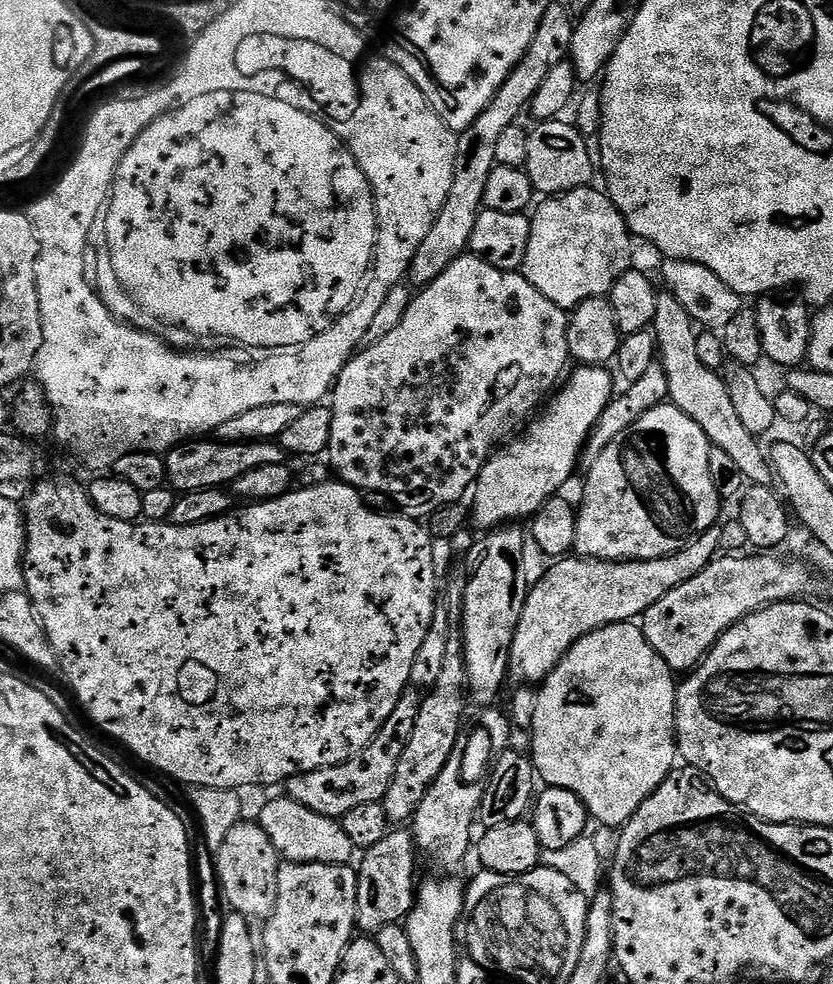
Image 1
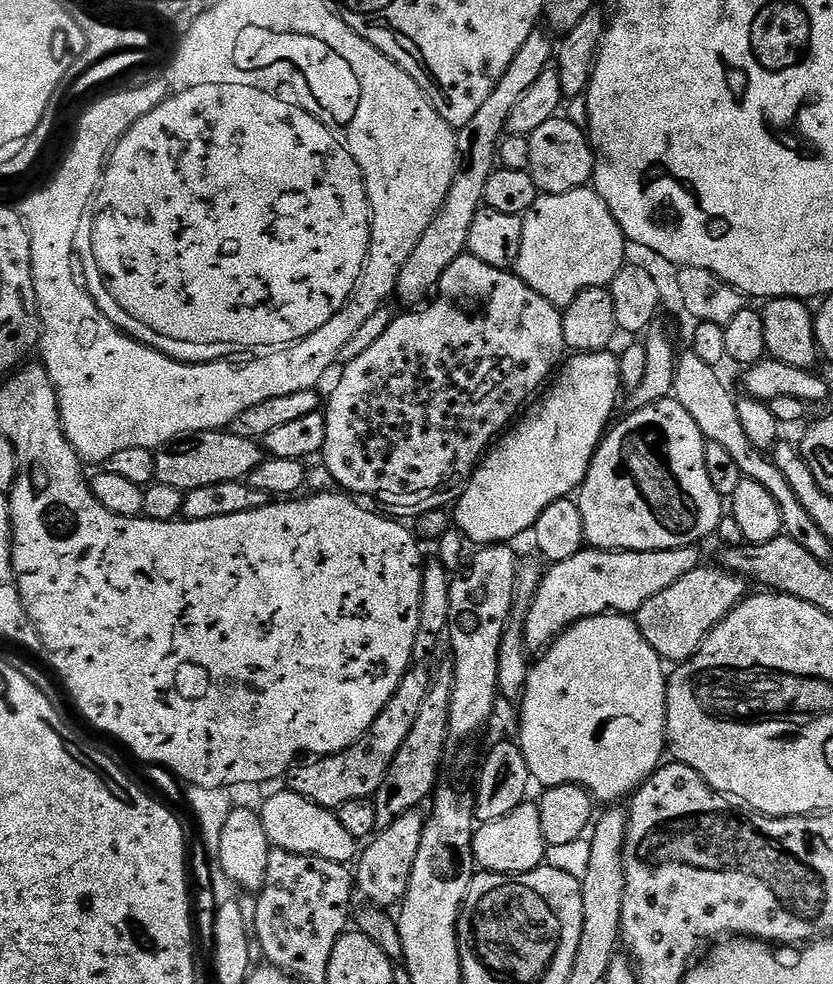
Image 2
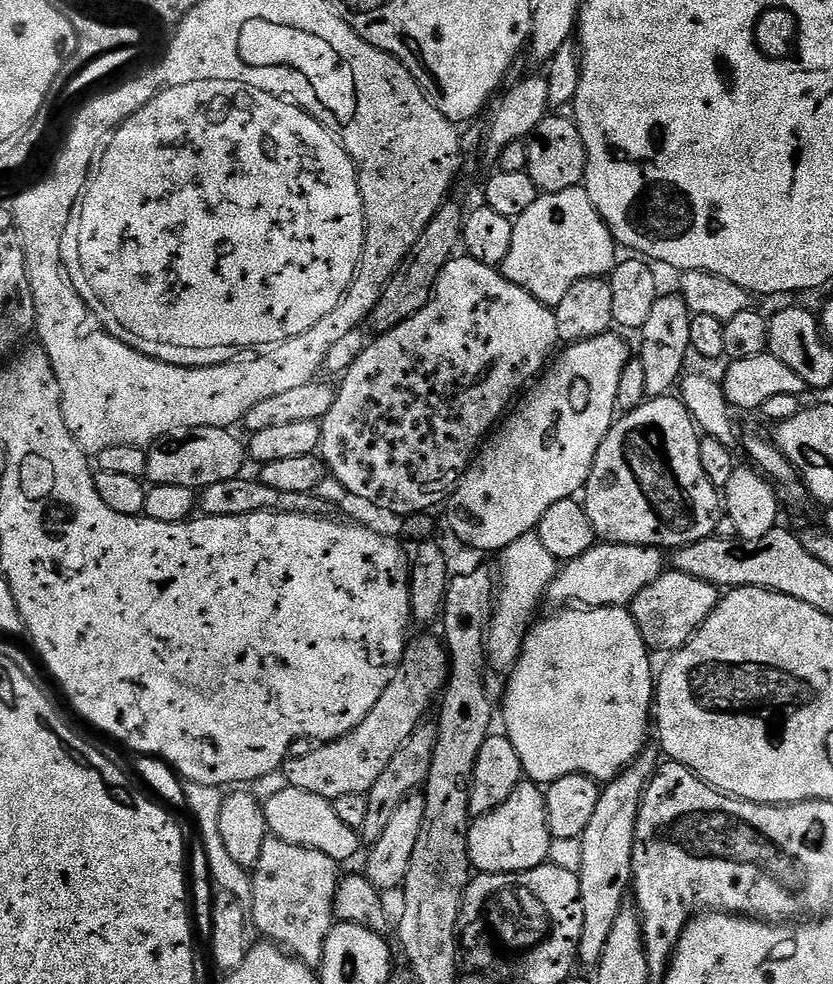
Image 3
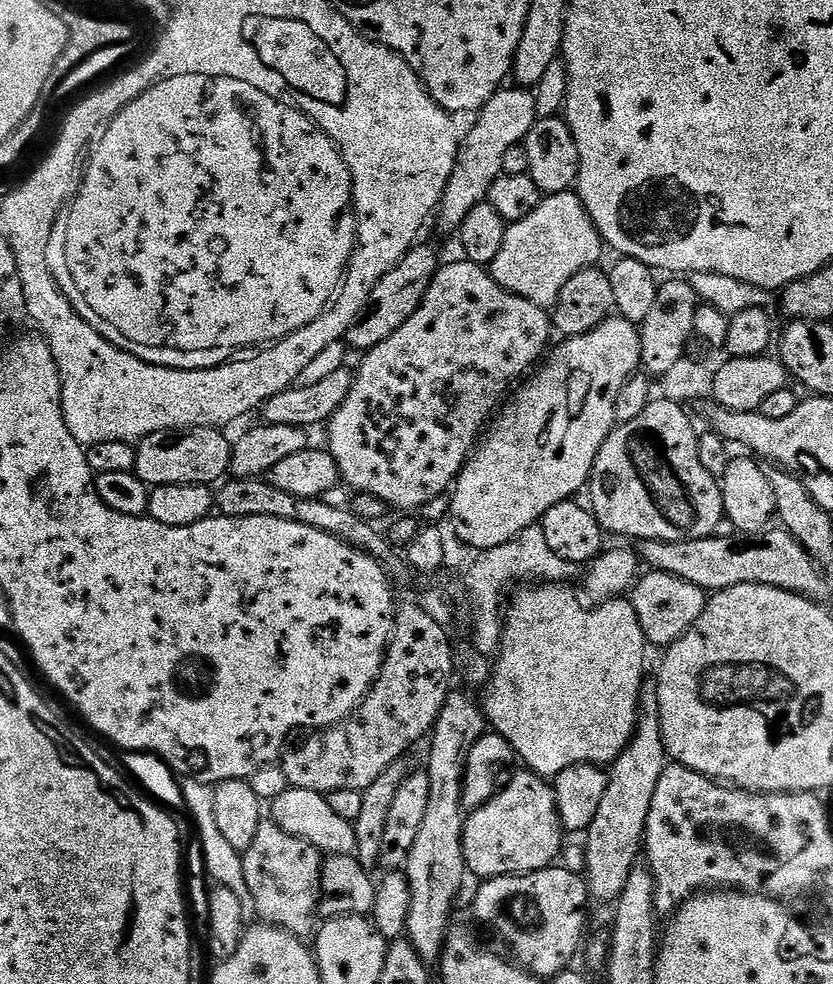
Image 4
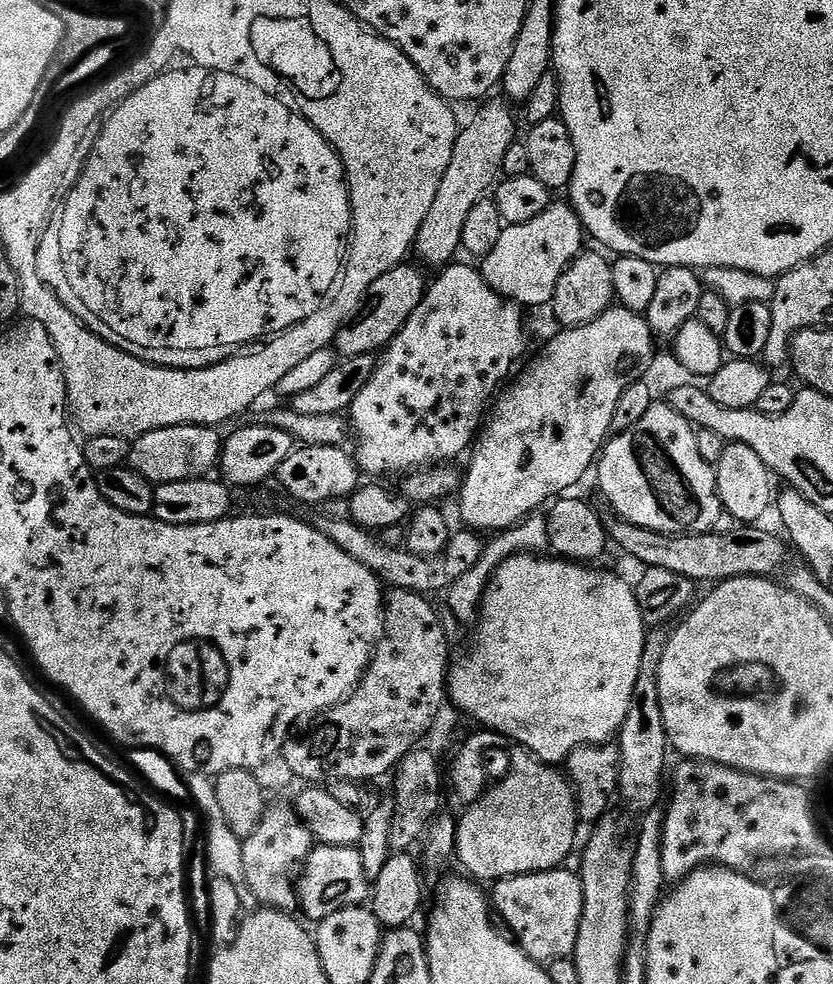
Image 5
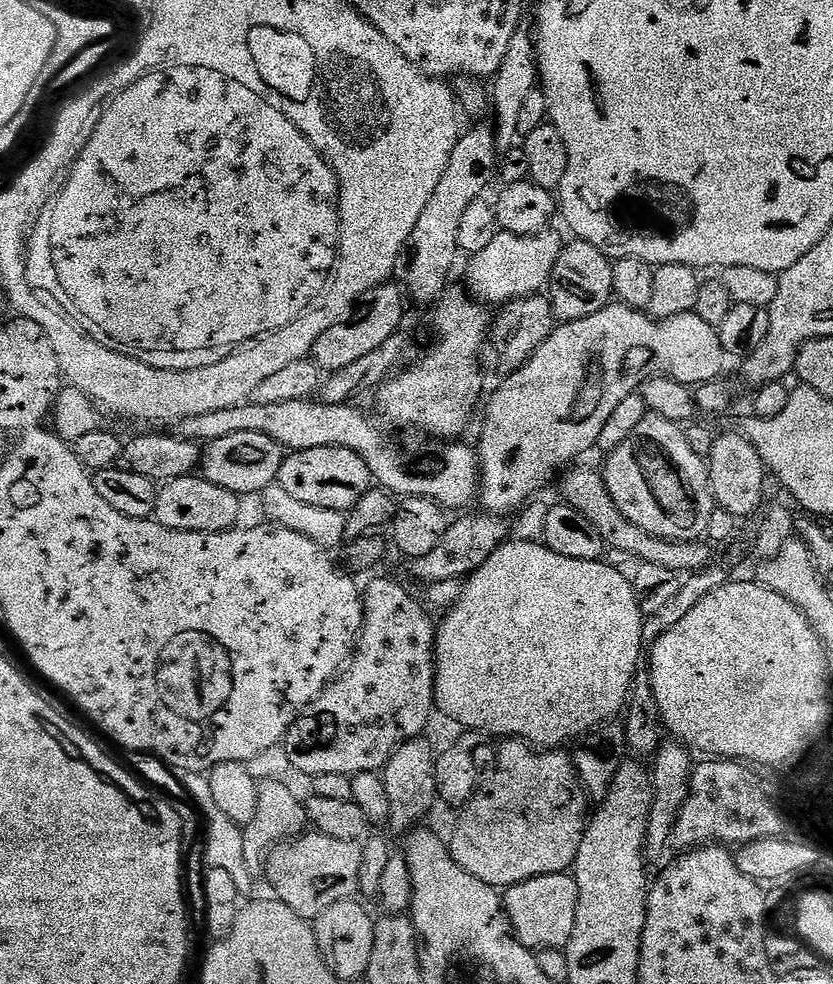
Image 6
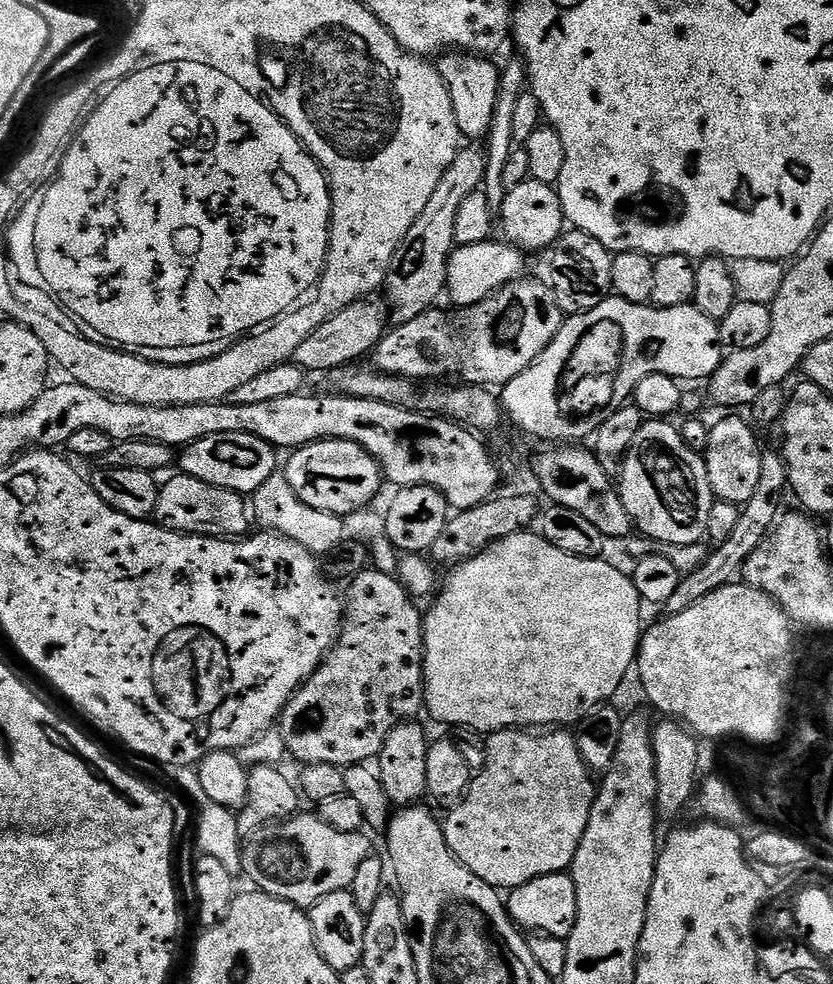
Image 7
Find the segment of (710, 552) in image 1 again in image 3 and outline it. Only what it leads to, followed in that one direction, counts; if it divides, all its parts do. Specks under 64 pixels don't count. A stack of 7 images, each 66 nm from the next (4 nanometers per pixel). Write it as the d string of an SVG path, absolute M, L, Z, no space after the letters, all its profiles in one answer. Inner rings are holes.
M597 542L590 550L586 550L586 554L582 554L582 558L569 560L559 569L546 596L556 606L583 606L588 610L619 608L631 605L635 596L659 580L665 571L666 556L661 549L637 544Z

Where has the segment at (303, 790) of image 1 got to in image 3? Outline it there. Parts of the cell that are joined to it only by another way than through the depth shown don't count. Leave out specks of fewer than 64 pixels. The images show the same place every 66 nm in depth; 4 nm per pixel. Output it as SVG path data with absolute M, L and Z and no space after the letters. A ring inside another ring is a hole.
M416 635L409 639L408 646L404 649L404 663L390 682L390 686L386 686L386 694L382 694L382 698L378 698L374 710L370 710L366 719L357 728L350 730L350 734L337 740L321 743L319 746L313 747L316 749L306 753L305 756L293 755L285 760L282 771L288 779L288 786L306 790L310 794L318 794L330 801L346 798L346 794L358 794L359 796L367 794L374 786L374 782L378 782L382 770L386 770L390 758L394 758L394 754L398 754L398 750L402 750L402 746L406 746L410 734L414 734L414 730L419 724L425 723L427 716L424 715L431 708L433 711L438 697L444 691L444 685L448 683L450 671L448 649L437 637L436 640L432 636Z

